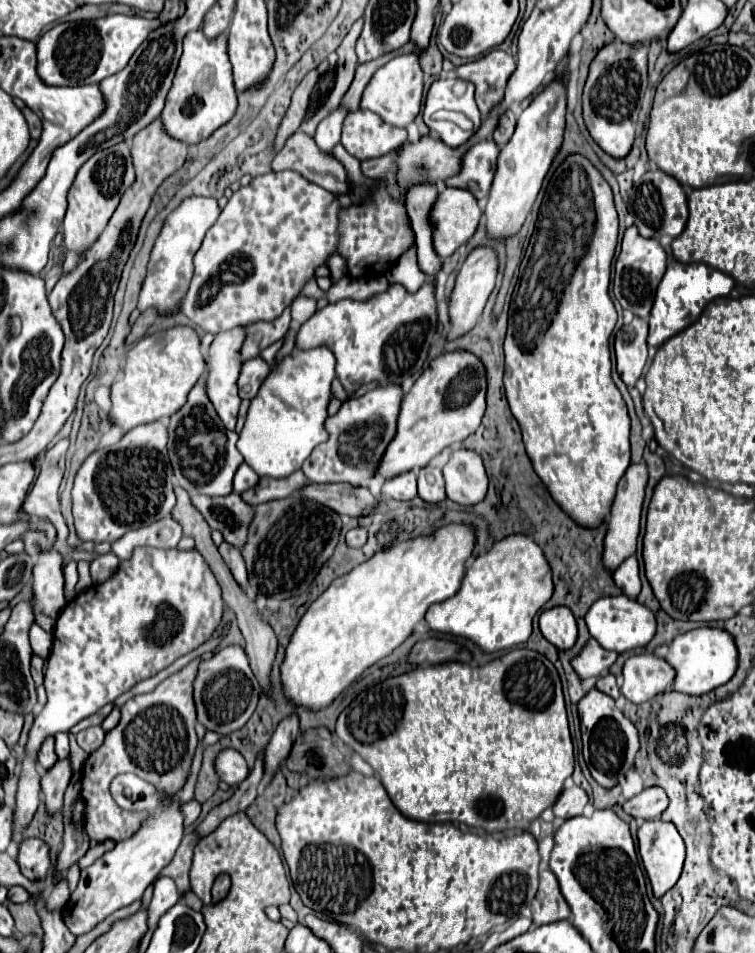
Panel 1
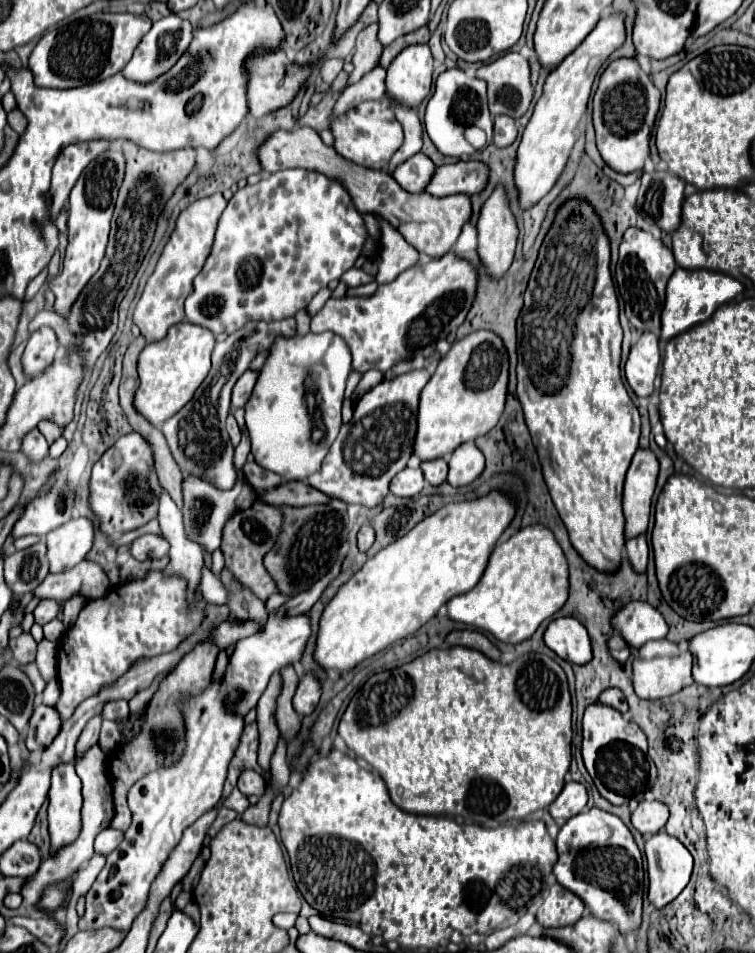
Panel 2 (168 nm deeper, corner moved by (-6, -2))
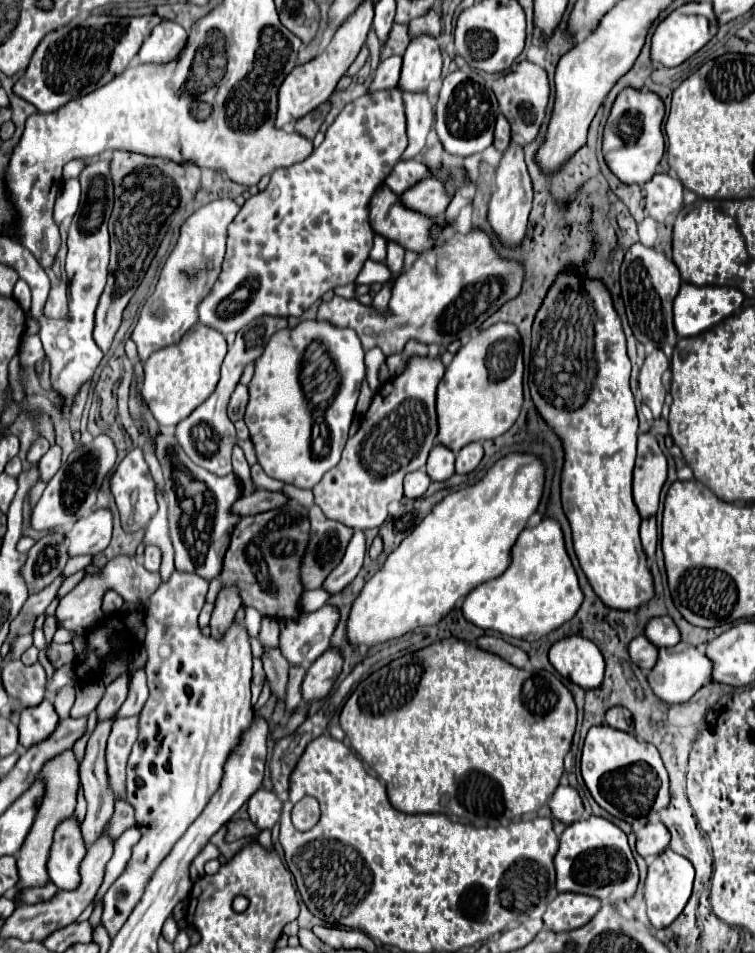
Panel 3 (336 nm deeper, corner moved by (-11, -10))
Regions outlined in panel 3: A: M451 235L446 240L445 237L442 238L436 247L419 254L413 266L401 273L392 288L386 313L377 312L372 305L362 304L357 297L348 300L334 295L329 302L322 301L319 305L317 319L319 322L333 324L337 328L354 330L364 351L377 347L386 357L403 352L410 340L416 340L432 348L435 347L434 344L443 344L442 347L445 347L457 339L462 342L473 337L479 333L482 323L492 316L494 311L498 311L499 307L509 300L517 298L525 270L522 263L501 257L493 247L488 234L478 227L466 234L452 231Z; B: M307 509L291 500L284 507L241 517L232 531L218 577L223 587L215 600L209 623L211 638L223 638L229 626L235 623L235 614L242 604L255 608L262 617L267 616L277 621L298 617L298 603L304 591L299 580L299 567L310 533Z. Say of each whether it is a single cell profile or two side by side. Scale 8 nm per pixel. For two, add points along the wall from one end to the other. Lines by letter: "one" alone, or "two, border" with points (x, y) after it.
A: one
B: two, border (223, 587), (233, 586), (237, 590), (242, 603)

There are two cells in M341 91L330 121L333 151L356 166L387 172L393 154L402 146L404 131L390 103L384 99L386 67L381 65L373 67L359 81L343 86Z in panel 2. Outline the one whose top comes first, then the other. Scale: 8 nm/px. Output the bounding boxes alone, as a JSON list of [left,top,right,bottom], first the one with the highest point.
[[332,65,386,119],[330,99,404,171]]

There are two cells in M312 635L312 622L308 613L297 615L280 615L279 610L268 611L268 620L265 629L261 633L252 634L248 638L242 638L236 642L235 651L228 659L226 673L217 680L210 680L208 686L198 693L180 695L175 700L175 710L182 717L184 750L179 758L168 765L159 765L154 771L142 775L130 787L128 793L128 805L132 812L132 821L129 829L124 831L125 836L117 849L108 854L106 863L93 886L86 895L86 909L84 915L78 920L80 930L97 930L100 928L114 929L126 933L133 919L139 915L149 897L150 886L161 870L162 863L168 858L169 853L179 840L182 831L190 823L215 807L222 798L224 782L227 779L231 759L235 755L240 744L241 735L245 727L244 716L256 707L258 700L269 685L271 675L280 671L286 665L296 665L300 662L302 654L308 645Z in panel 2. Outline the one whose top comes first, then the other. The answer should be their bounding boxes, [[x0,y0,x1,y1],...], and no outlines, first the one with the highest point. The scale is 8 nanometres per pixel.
[[222,610,312,716],[78,675,245,933]]

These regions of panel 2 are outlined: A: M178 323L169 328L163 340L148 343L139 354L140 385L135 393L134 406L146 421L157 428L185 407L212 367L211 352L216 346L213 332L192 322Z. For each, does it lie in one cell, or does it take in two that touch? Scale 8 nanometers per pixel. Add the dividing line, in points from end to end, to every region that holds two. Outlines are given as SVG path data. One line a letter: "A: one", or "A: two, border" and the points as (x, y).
A: one

